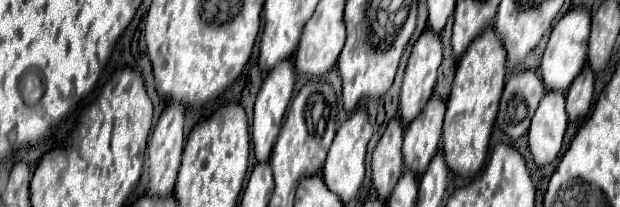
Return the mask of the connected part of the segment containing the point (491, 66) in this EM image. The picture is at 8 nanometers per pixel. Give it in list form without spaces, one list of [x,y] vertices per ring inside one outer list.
[[[487,27],[467,47],[467,53],[463,53],[457,65],[451,95],[447,99],[447,113],[443,125],[443,153],[449,169],[461,177],[475,177],[485,163],[489,137],[503,91],[503,81],[505,81],[503,41],[499,41],[495,29]]]

